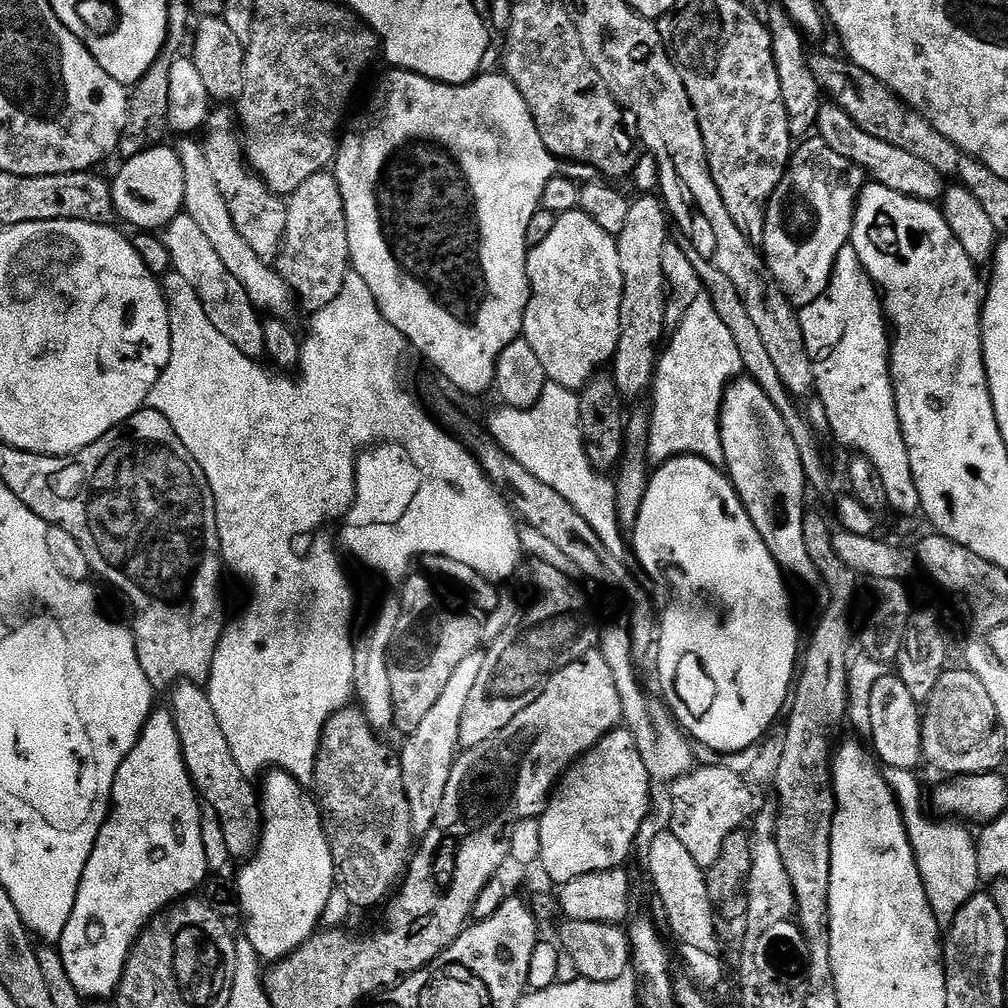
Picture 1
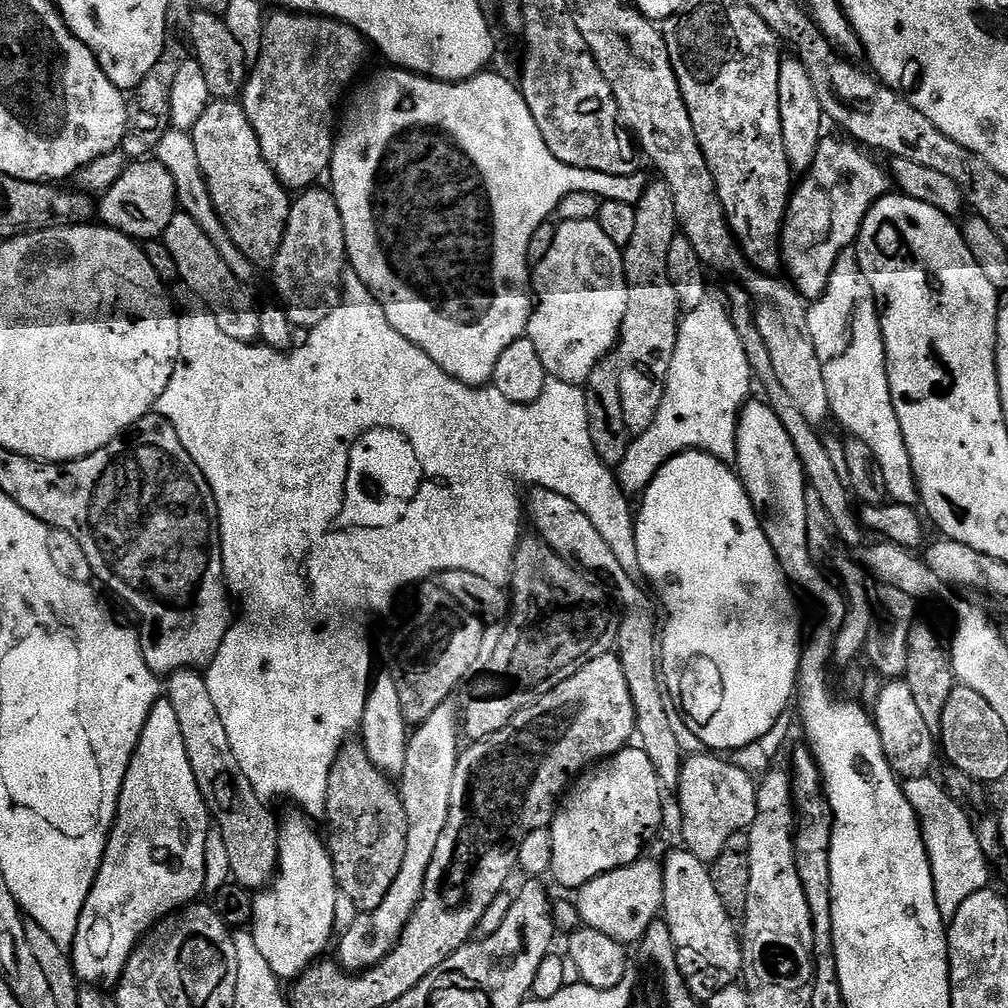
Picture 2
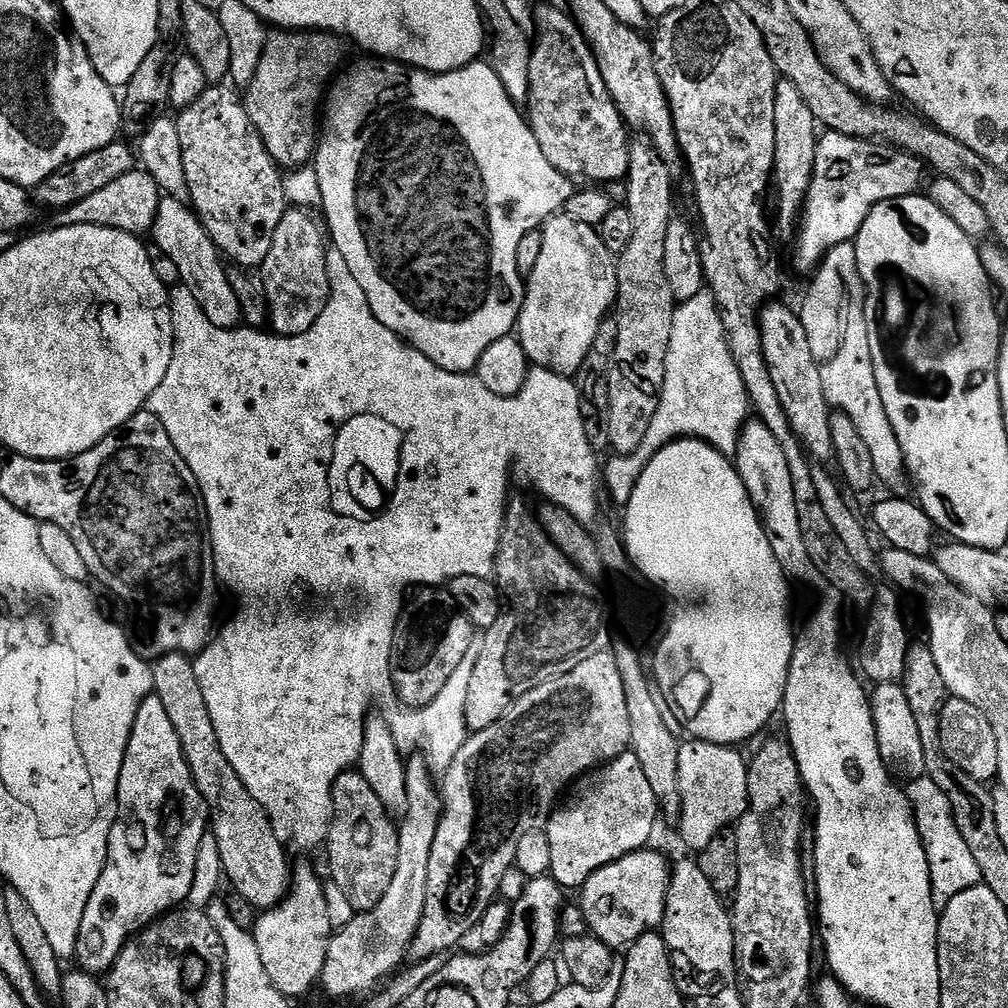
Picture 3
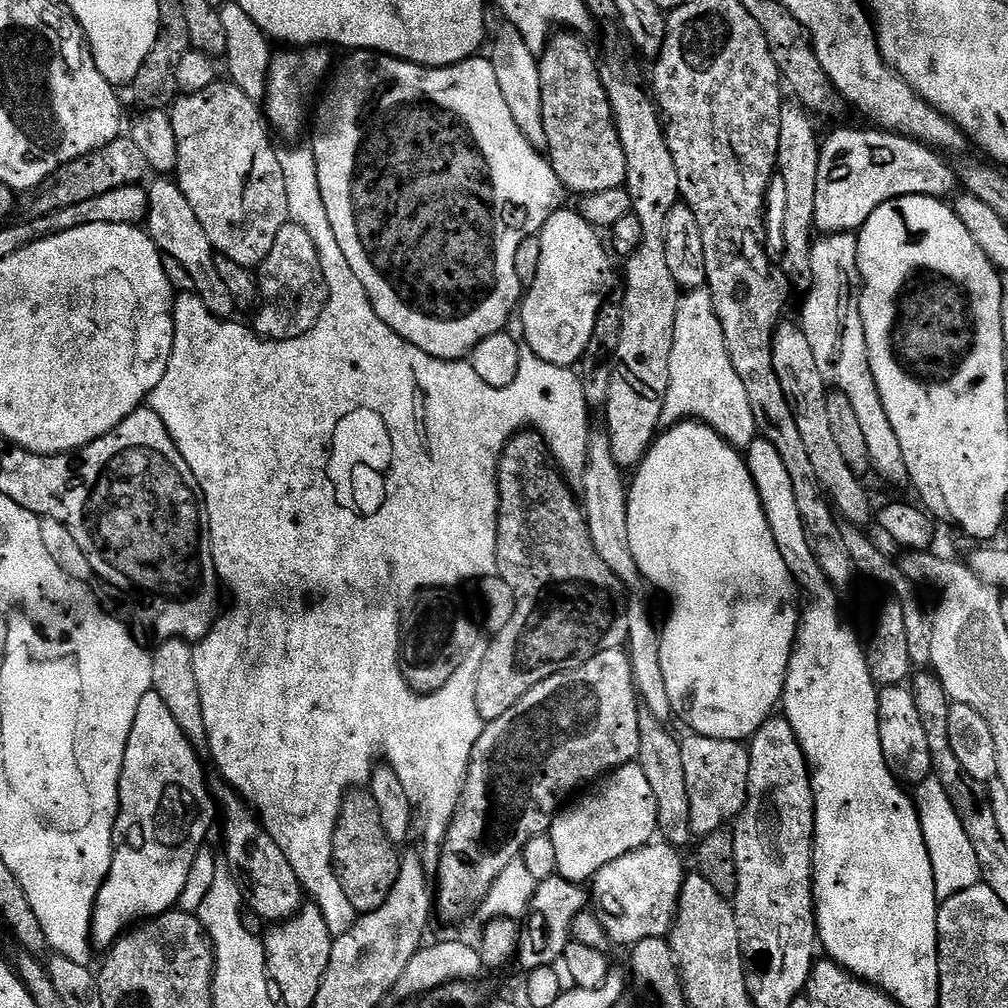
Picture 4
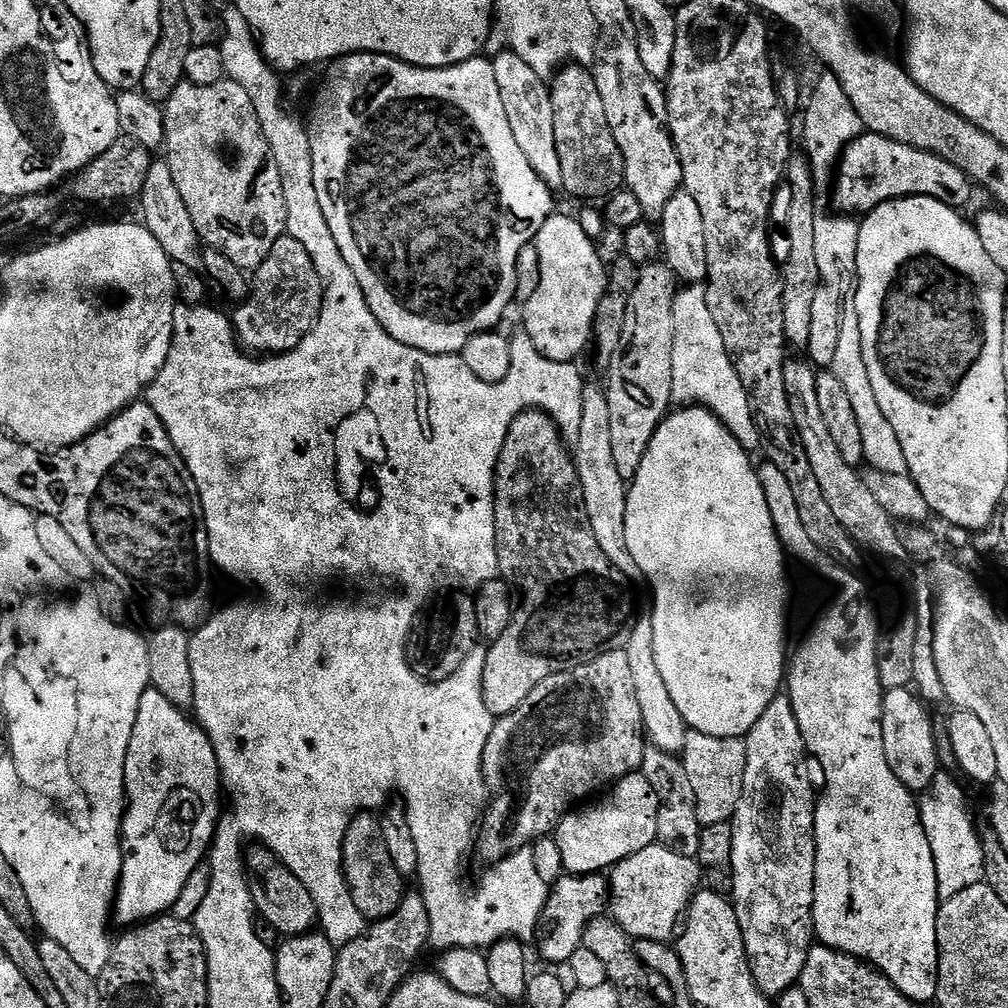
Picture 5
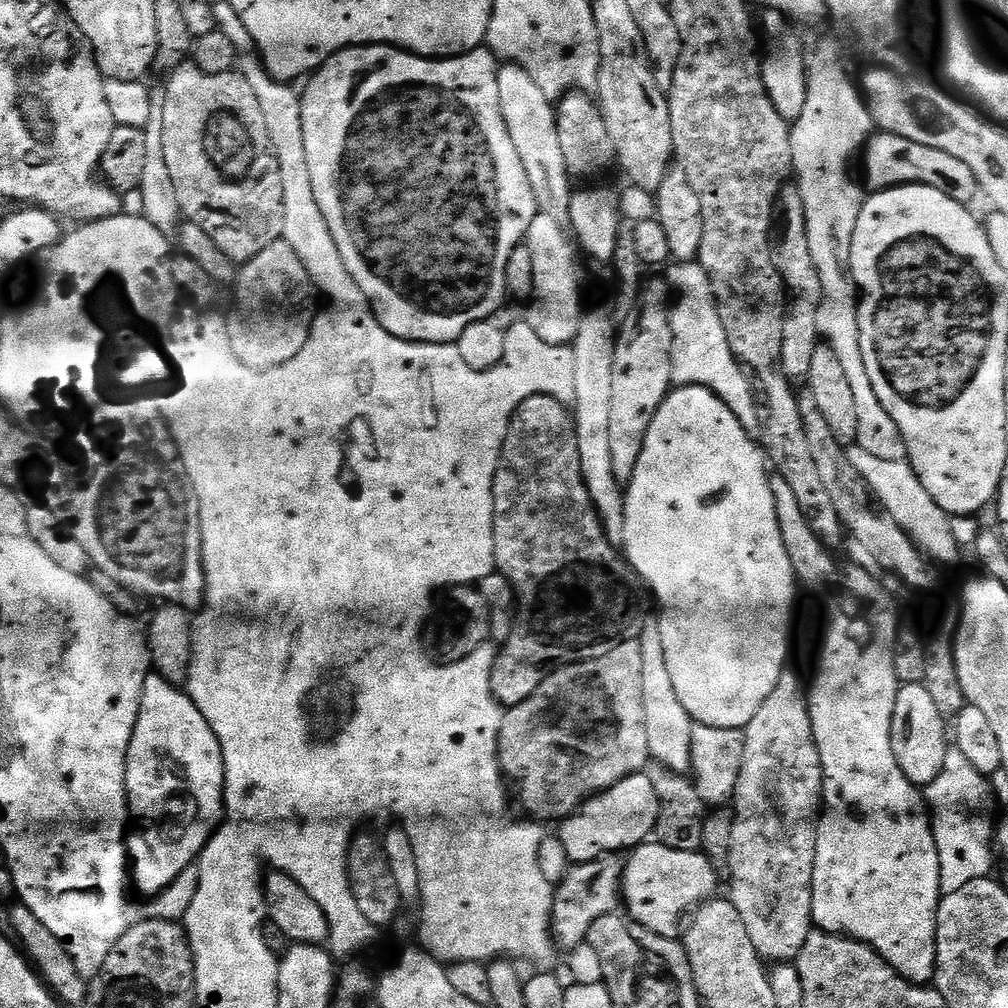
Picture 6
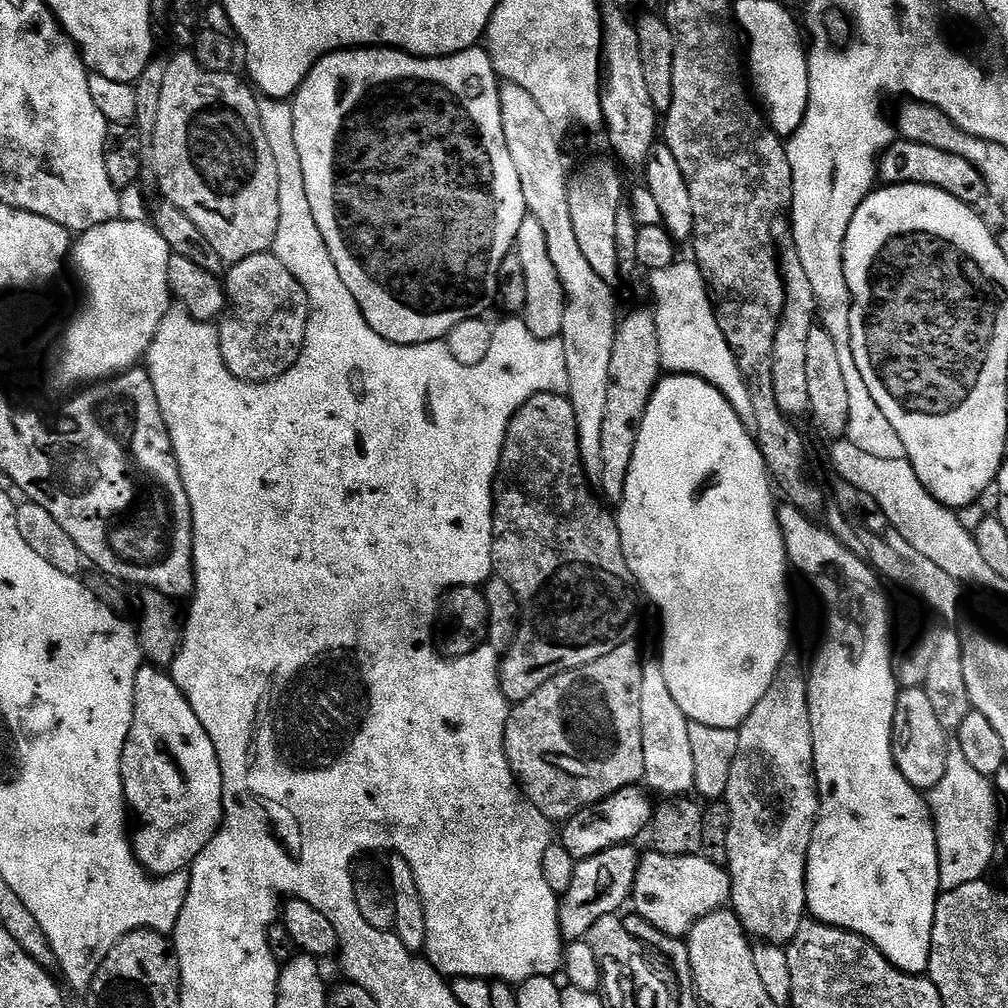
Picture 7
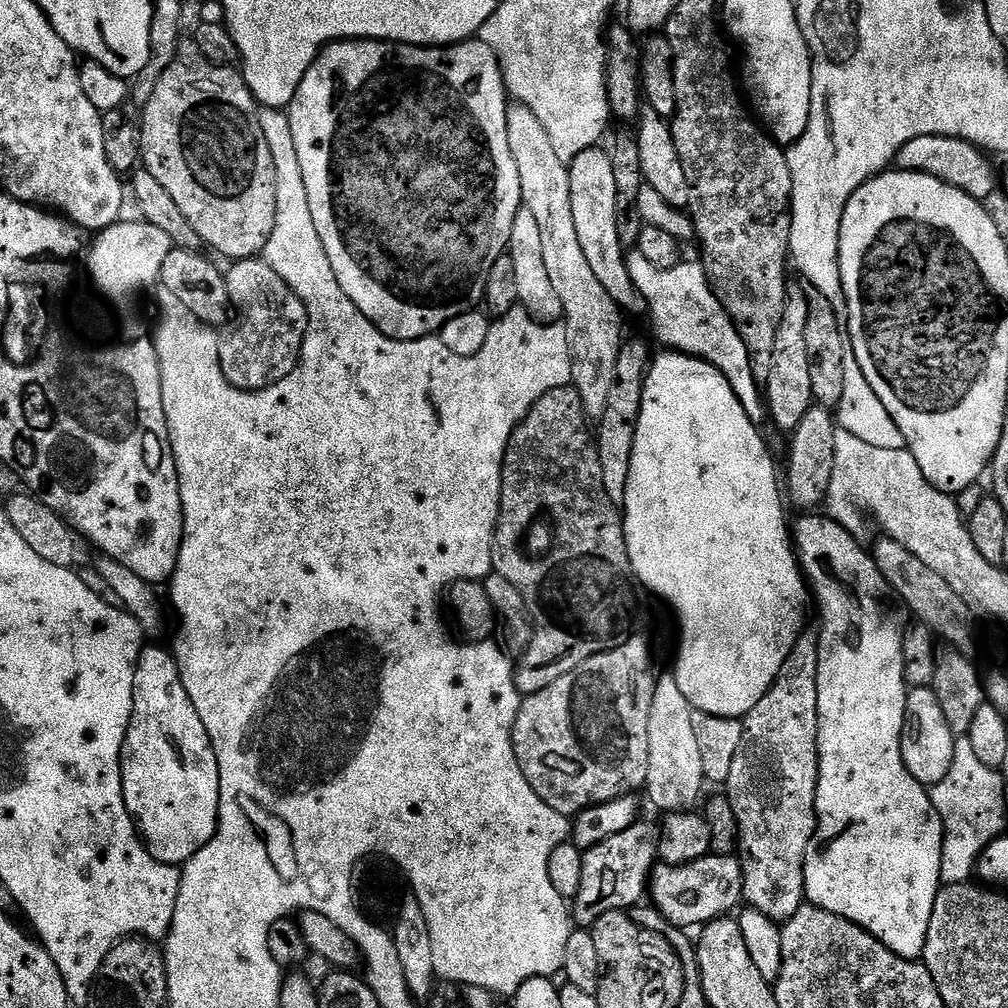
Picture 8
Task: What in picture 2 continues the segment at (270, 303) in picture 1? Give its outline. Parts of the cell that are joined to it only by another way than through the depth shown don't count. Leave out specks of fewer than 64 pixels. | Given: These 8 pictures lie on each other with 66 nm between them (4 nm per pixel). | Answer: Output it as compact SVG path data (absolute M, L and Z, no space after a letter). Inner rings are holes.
M169 127L168 133L158 142L154 156L162 166L166 166L166 170L170 170L170 178L174 178L176 183L176 199L182 212L198 222L214 246L218 248L218 253L225 259L226 265L233 271L237 279L241 282L248 282L254 271L254 265L246 258L246 254L242 254L242 250L238 250L238 246L234 246L230 234L224 228L224 223L220 221L214 210L214 202L210 198L204 175L198 166L198 154L194 154L191 131Z

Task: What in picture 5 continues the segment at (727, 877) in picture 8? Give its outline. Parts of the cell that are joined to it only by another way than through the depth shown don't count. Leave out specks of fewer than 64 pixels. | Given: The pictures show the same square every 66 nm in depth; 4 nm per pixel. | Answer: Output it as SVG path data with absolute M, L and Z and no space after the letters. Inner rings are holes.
M655 842L611 869L610 915L630 938L667 944L677 935L678 925L701 884L700 865L693 857L674 854L674 850Z

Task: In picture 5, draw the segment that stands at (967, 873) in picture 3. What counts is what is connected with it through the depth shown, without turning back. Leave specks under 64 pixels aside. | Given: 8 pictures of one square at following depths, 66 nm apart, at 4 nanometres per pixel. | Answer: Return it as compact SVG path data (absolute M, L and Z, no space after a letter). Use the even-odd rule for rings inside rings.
M948 770L937 772L934 782L930 782L918 800L922 826L926 830L926 838L930 838L930 850L934 854L934 870L941 901L954 898L954 894L962 894L962 890L970 890L970 886L984 883L980 832L972 821L968 796L952 775Z

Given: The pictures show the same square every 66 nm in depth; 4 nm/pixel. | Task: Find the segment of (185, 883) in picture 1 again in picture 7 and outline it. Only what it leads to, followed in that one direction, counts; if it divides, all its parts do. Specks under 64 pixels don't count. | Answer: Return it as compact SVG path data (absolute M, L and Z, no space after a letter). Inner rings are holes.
M142 666L134 682L136 705L134 706L134 722L130 726L130 734L126 738L126 746L122 750L122 778L124 779L124 798L134 817L134 851L142 867L147 868L153 876L169 876L175 872L191 869L193 862L202 854L202 850L216 837L220 823L224 821L224 787L222 786L222 770L218 762L218 754L214 750L214 742L210 742L210 734L198 722L198 714L190 706L184 691L173 682L171 675L160 666Z

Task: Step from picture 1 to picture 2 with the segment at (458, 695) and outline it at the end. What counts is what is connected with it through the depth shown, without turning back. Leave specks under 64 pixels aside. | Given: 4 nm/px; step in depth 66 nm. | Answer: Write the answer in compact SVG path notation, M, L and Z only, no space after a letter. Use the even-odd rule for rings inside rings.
M449 702L438 706L438 710L434 710L434 714L430 714L430 718L426 718L409 735L404 775L398 780L398 791L408 823L406 854L402 858L398 878L394 878L394 886L390 886L386 898L382 898L382 906L378 906L373 912L360 912L354 926L350 926L350 930L339 937L338 963L345 972L359 974L382 963L396 948L406 922L410 922L422 898L434 849L438 846L438 838L442 838L442 830L446 830L446 818L450 814L450 794L454 790L454 770L462 751L462 743L456 737L458 712L456 716L454 704Z

